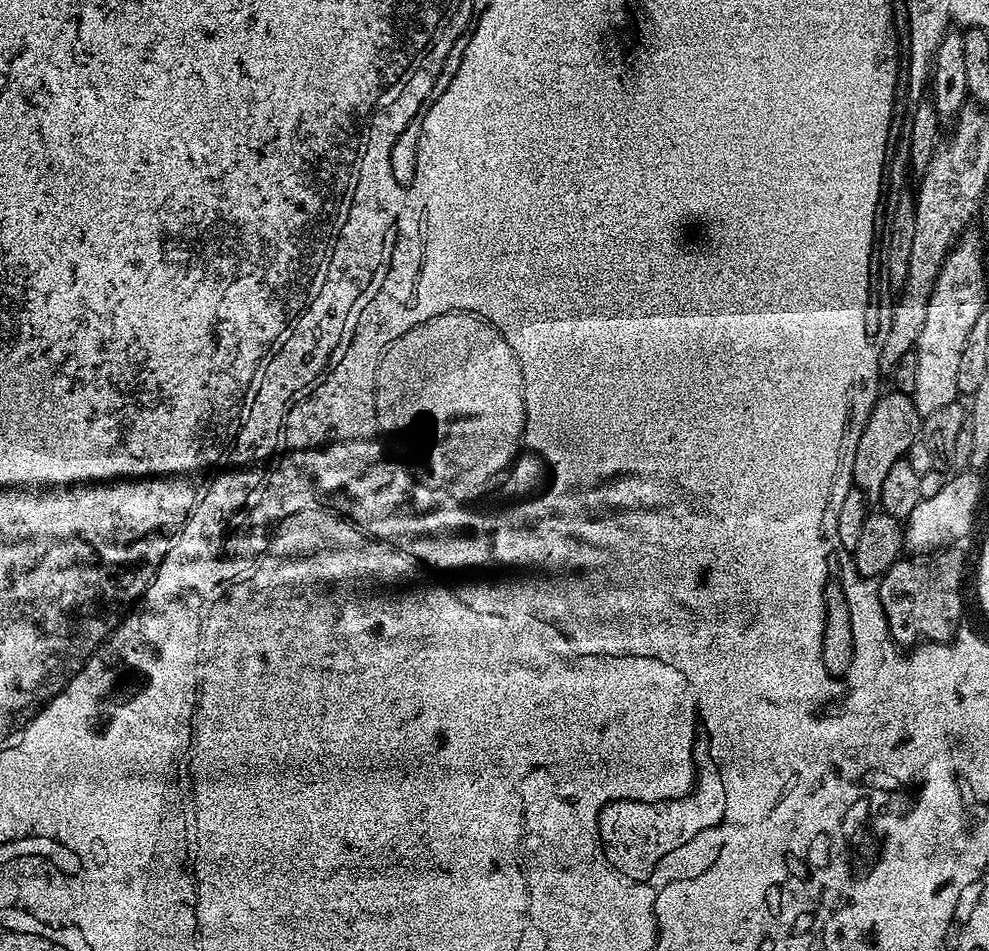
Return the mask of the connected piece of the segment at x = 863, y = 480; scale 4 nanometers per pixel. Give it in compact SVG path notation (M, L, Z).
M895 390L887 392L877 396L876 404L866 418L862 438L858 438L858 450L854 454L852 483L868 498L879 497L887 471L894 466L894 462L907 457L910 446L922 432L922 417L911 395Z

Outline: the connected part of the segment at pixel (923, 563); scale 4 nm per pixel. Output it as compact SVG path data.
M949 546L944 549L940 549L937 552L929 554L918 554L915 556L906 556L891 565L884 572L884 575L879 579L880 586L880 601L884 607L884 621L888 624L888 629L892 635L892 639L896 641L897 645L915 646L921 642L947 642L955 637L958 631L958 625L961 623L960 620L960 607L963 606L964 600L960 597L960 586L964 580L964 552L960 549L960 546Z

